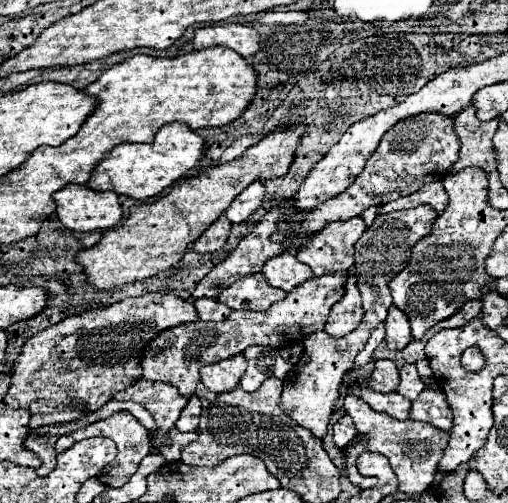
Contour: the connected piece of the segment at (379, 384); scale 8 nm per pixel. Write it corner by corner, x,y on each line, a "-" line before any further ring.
380,358
374,360
374,370
366,378
368,386
376,392
394,392
398,386
398,368
392,360

